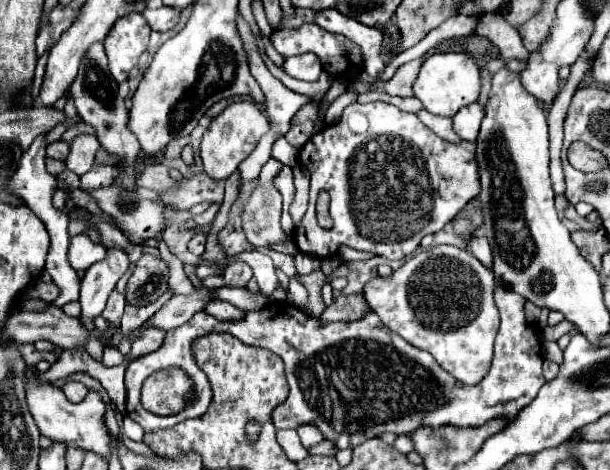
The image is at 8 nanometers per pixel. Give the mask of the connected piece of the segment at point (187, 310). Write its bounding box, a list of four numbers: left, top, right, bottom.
[131,263,213,341]

